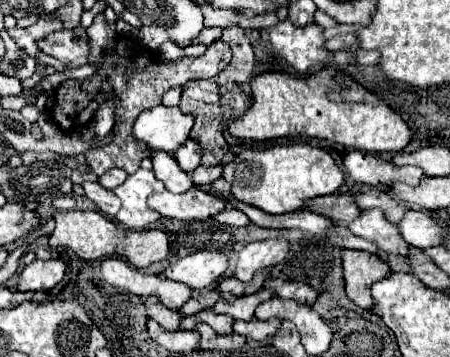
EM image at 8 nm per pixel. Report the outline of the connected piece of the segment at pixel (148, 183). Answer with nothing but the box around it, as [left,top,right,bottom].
[113,168,165,230]

